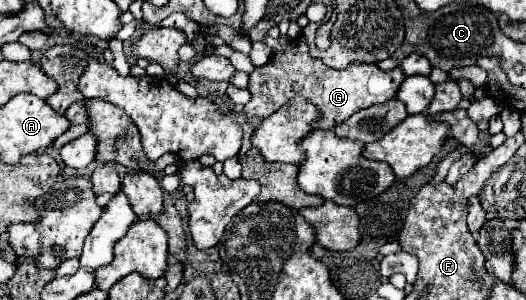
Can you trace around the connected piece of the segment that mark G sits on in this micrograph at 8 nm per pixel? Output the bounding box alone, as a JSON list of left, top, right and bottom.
[244,36,404,130]

